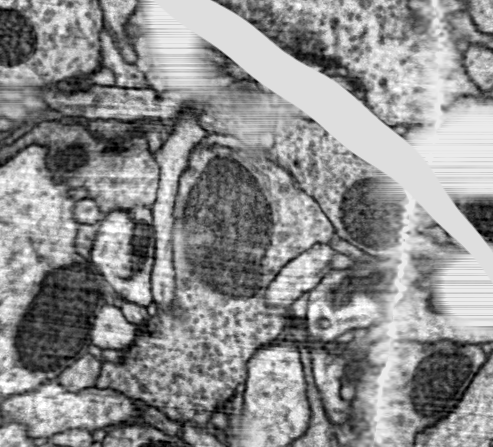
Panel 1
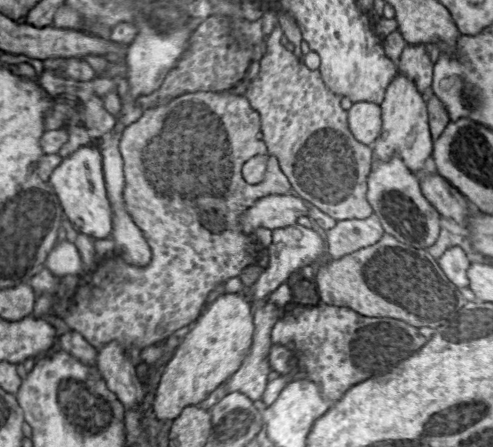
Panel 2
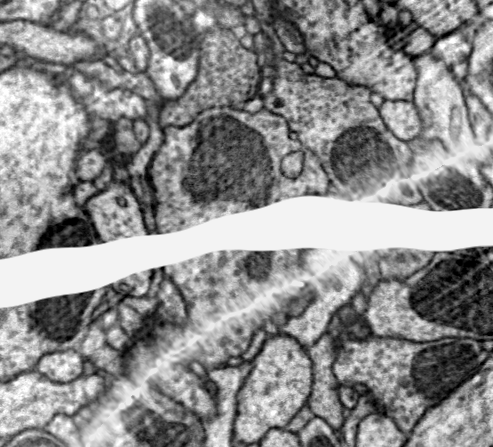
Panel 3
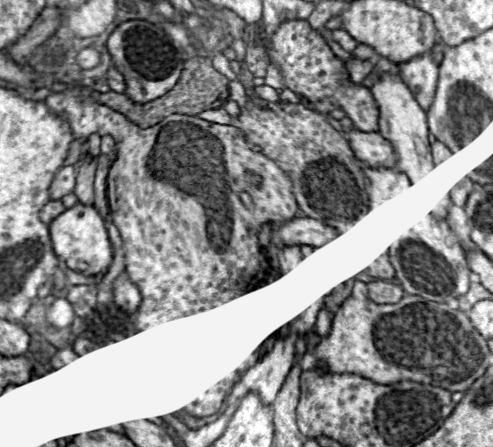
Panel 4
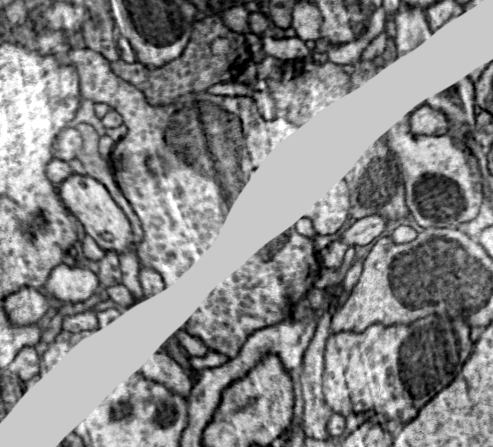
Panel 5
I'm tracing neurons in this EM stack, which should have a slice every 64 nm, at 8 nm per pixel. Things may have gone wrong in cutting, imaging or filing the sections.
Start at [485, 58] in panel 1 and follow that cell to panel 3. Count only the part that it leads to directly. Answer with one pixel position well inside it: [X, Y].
[453, 49]

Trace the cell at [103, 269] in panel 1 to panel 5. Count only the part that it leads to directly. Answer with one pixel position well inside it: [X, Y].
[91, 202]

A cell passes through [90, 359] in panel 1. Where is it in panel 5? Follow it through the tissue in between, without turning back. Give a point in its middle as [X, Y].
[30, 305]

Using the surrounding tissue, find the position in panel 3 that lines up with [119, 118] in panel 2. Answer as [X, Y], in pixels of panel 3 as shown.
[149, 140]

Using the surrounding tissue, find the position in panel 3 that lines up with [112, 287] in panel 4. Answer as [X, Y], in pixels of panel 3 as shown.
[160, 309]

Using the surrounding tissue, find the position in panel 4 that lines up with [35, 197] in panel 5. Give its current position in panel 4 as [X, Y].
[27, 237]

